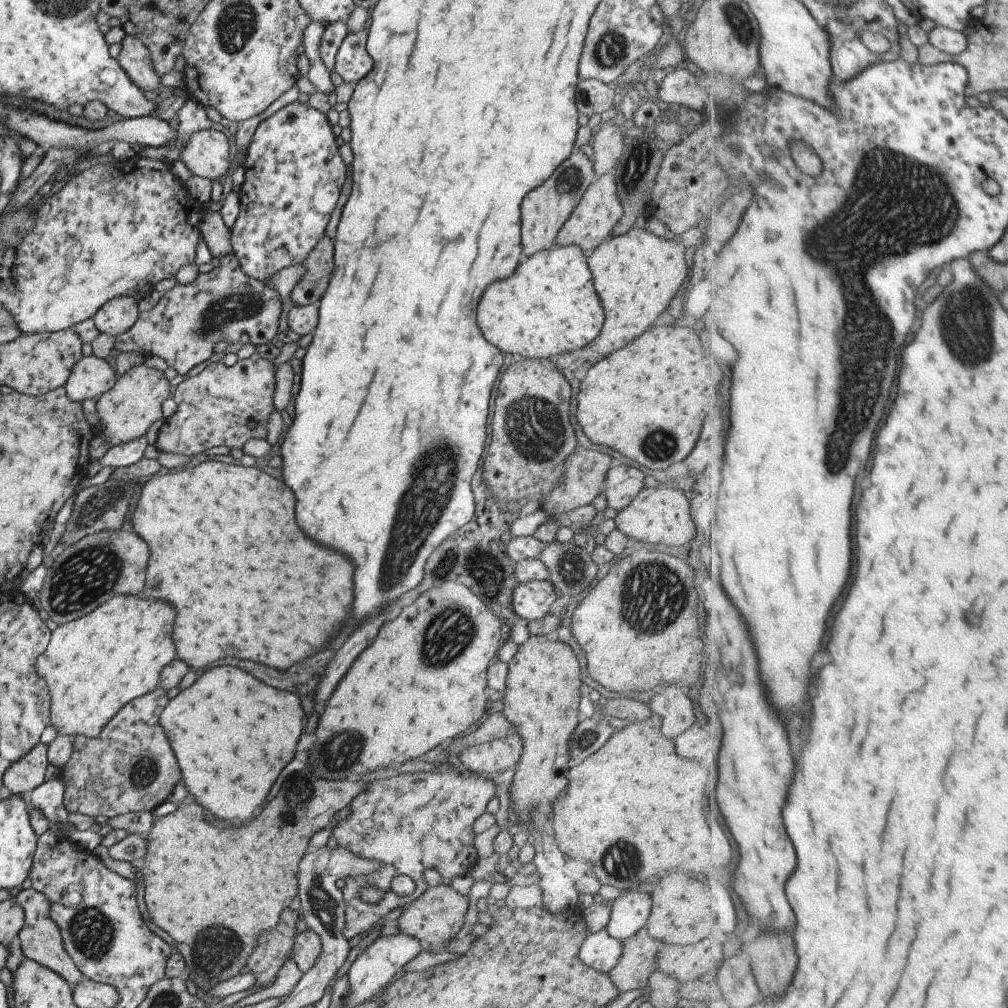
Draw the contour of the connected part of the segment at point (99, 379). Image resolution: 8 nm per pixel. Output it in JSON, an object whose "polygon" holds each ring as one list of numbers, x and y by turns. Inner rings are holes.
{"polygon":[[93,353,81,355,68,374,64,389,69,400,80,402,86,398,95,399,115,382,117,375,107,362]]}

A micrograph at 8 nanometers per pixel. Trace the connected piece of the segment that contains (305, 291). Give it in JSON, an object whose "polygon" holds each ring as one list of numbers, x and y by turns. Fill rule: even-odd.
{"polygon":[[321,235,319,240,311,247,307,256,297,264,304,269,300,279,292,286,289,300,297,306,317,304,319,296,327,288,329,280,329,268,327,268,327,254,331,246,331,240],[323,248,323,250,319,250]]}

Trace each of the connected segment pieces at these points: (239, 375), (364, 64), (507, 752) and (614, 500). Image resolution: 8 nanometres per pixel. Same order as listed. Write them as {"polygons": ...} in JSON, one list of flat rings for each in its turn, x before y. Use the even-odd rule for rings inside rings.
{"polygons":[[[254,352,248,358,237,359,230,367,226,367,221,361,216,361,205,366,195,376,185,378,177,384,171,394,173,402,176,404,176,410,170,417,163,419,157,432,154,447,160,452,185,454,185,456,193,457,197,453,205,452,209,448,217,448,217,446,241,450,247,440,263,439,265,423,273,408,271,398,275,384,274,371,275,369,268,360,261,358],[251,420,255,420,254,428,247,427,247,422,251,422]],[[365,30,346,34,336,50,333,70,349,84,363,78,371,68,371,58,365,52,365,36]],[[513,734,465,747,458,754,458,760,467,772,496,775,508,768,514,768,521,751,522,738]],[[613,463,606,472,603,482,603,496,606,507,620,511,644,487,642,471,637,468]]]}

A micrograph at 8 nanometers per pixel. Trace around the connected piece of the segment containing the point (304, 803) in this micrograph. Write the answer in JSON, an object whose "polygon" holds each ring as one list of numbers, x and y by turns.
{"polygon":[[305,771,303,774,293,774,293,778,283,780,279,792,275,794,275,798,271,802,267,802,261,810,255,812,255,816,243,824,243,826,221,826,221,824,213,824,203,820,203,808,195,802,195,800,187,800,183,804,179,804,179,808,175,812,171,811,169,814,156,818,150,826,146,834,146,851,144,857,139,863,141,878,143,878,144,886,144,903,146,904,143,910,147,918,163,930,167,932,173,940,177,953,181,954,184,962,184,974,188,976,196,985,196,988,201,988,206,992,211,988,217,986,218,982,230,979,233,976,239,975,242,972,242,966,255,946,256,938,261,931,266,928,273,928,278,923,280,912,289,906,291,899,297,894,297,873,298,864,301,857,305,854,309,838,318,830,321,830,326,824,329,824,331,816,341,808,348,806,349,801,354,799,370,782,348,781,348,780,325,780,321,777,315,777,311,773]]}

